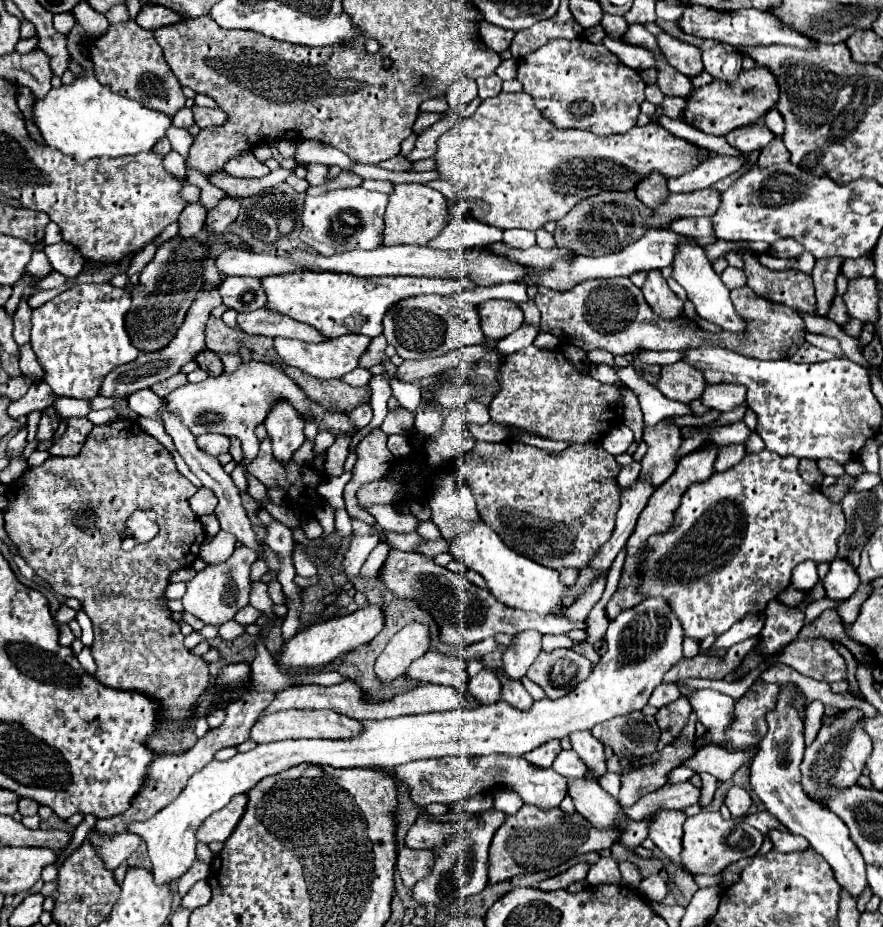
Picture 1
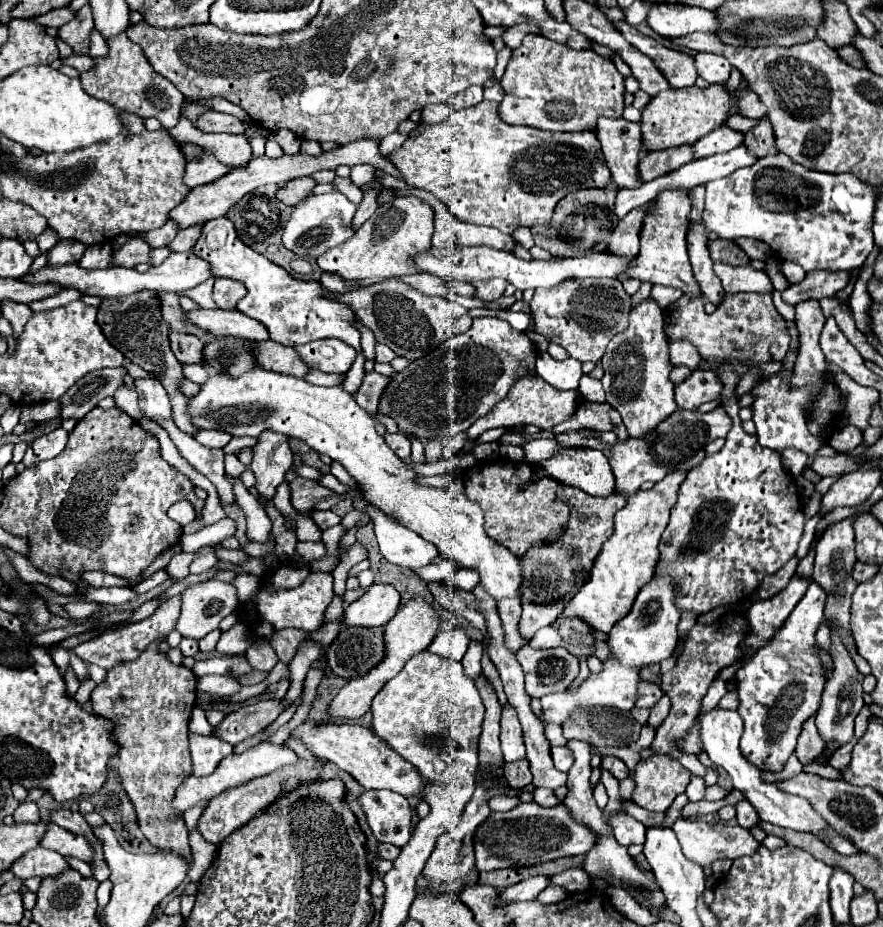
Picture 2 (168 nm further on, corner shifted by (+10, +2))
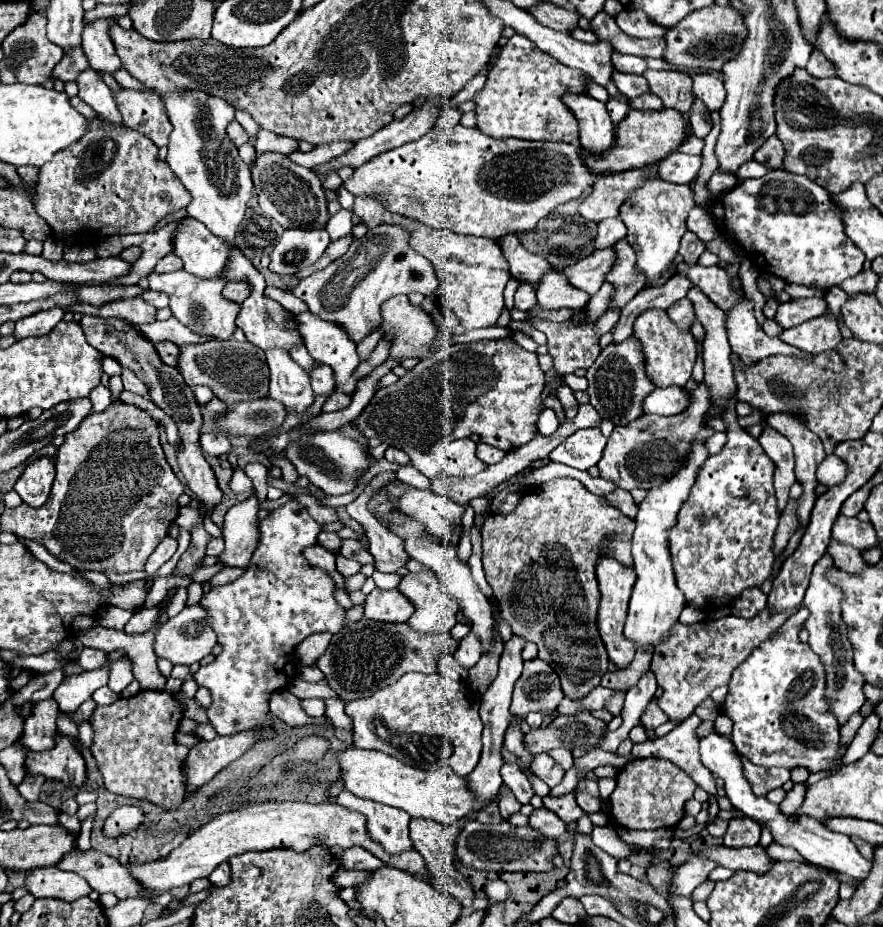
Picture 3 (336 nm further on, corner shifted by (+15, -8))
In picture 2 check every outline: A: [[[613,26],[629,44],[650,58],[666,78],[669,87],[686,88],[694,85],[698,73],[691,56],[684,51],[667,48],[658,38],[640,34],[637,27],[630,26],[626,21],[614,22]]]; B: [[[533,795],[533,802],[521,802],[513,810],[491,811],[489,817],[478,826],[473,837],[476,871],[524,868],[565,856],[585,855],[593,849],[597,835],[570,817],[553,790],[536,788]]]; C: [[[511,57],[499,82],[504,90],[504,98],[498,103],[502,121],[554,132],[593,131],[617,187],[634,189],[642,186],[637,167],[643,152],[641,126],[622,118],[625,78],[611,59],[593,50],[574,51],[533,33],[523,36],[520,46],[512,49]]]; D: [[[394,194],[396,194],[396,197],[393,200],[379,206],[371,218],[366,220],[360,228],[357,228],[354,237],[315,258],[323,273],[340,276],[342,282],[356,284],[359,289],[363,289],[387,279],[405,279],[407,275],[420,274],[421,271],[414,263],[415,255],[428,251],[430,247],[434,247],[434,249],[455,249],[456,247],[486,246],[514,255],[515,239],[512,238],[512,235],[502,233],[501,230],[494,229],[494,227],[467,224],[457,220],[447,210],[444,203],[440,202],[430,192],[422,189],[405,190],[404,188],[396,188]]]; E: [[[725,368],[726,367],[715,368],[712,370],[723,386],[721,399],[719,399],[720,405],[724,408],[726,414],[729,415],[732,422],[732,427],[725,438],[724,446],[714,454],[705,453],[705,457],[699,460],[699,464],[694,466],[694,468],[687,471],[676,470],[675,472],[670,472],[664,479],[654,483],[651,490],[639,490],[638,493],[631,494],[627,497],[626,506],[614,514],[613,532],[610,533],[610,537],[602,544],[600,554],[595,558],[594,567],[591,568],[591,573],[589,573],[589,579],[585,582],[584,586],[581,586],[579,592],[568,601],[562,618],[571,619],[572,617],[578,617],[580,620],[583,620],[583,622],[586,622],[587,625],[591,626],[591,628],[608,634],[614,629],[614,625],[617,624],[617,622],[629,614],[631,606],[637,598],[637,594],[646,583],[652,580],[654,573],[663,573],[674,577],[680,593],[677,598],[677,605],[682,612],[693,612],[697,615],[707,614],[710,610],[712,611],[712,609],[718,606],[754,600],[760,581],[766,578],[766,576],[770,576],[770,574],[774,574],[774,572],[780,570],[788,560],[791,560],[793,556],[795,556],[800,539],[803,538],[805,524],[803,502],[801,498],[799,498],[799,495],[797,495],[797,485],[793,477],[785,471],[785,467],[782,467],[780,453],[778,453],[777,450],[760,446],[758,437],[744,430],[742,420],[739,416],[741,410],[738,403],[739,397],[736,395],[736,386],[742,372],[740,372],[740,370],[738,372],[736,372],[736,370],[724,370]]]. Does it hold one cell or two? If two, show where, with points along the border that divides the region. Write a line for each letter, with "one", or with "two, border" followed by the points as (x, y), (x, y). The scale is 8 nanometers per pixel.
A: one
B: two, border (533, 801), (546, 807), (560, 803)
C: two, border (621, 118), (600, 116), (596, 120), (593, 130)
D: two, border (396, 197), (415, 196), (421, 198), (429, 205), (433, 212), (431, 246)
E: two, border (687, 471), (659, 539), (655, 572)

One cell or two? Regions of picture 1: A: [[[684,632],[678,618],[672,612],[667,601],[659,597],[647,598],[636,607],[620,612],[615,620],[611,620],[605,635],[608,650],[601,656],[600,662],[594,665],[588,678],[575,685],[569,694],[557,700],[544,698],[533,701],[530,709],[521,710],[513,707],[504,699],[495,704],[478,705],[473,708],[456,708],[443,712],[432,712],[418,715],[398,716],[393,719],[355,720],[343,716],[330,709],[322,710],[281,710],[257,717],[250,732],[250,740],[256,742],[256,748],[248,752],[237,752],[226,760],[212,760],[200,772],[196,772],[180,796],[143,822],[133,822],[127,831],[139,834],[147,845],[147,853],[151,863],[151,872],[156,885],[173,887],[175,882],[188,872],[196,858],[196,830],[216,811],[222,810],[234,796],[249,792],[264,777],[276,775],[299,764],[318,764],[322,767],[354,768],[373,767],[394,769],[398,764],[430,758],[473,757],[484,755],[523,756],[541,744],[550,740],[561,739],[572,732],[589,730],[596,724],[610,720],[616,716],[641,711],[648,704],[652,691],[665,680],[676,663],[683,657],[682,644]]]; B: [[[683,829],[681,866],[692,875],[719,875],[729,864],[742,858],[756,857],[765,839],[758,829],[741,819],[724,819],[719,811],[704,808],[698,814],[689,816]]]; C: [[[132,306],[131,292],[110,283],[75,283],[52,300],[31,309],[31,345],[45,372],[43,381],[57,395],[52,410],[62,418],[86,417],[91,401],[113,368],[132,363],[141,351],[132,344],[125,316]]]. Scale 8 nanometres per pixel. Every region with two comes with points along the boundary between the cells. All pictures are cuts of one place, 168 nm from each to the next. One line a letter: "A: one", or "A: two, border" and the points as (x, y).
A: two, border (359, 721), (360, 729), (346, 738), (289, 738), (257, 744)
B: one
C: two, border (57, 397), (68, 396), (91, 400)

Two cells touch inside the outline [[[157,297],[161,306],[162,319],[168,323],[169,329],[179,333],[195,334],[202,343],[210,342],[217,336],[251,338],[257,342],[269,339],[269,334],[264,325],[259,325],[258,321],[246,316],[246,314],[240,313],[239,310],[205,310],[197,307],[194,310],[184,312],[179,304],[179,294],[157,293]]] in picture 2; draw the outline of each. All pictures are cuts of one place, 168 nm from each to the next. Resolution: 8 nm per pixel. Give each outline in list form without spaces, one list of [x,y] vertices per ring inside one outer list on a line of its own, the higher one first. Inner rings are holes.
[[[157,293],[158,301],[161,306],[161,316],[163,321],[167,322],[171,331],[179,333],[195,334],[202,343],[210,342],[215,337],[199,330],[193,323],[187,323],[184,317],[183,308],[179,304],[179,294],[175,293]]]
[[[197,307],[194,310],[185,311],[184,317],[187,323],[193,323],[199,330],[214,337],[251,338],[257,342],[269,339],[264,325],[259,325],[258,321],[240,313],[239,310],[205,310]]]

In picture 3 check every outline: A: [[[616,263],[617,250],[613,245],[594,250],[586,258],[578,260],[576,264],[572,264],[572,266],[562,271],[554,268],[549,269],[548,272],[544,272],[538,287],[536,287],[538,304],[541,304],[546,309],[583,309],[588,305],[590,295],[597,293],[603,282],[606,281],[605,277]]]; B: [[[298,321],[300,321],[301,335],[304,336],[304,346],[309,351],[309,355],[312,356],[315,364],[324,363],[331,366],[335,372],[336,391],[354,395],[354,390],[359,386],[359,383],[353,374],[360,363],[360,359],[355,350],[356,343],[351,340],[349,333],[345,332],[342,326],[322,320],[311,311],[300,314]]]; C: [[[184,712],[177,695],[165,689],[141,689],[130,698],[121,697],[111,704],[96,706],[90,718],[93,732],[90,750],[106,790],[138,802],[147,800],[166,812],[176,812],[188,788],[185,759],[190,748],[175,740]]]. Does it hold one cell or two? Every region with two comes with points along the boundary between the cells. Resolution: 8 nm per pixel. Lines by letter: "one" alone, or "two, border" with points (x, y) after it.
A: two, border (562, 270), (562, 273), (575, 286), (590, 294)
B: one
C: one

